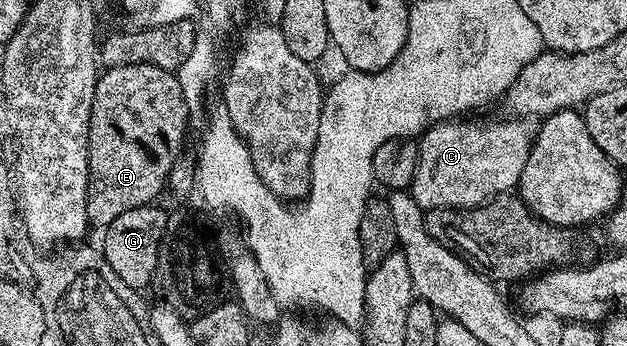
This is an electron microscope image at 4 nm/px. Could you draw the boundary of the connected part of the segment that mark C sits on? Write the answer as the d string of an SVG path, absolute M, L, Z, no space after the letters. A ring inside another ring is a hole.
M469 119L430 125L420 134L419 163L411 194L415 203L424 211L475 209L520 186L531 144L531 133L521 126L524 124L517 119L485 121L482 125L465 120Z

